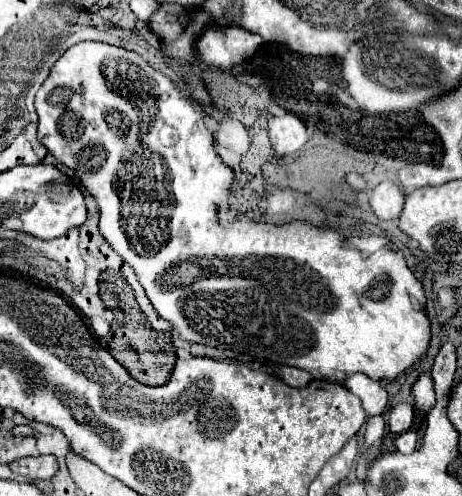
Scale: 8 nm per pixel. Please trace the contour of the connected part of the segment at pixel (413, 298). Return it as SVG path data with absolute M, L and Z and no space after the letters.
M82 41L70 47L50 69L48 79L36 93L34 107L38 113L38 139L40 143L64 165L68 165L82 181L86 191L96 199L102 215L100 215L100 233L110 243L110 247L120 253L124 261L132 265L136 271L142 287L146 289L148 299L152 301L154 309L160 317L170 321L178 335L190 343L202 343L218 349L230 349L236 353L246 353L256 359L266 359L272 363L282 363L290 367L298 367L308 371L314 379L322 379L328 383L344 383L346 377L352 373L364 373L370 379L396 379L410 367L416 367L426 357L430 345L430 319L426 315L426 295L422 283L414 277L408 269L406 261L402 259L402 251L398 251L386 237L366 235L366 237L352 237L342 239L336 231L330 229L316 229L304 221L292 221L288 225L262 225L246 217L232 215L228 209L230 185L234 181L232 169L214 153L214 139L212 133L204 125L204 115L194 107L194 103L182 95L182 89L164 77L162 73L154 71L144 59L132 51L122 47L112 47L106 43Z

